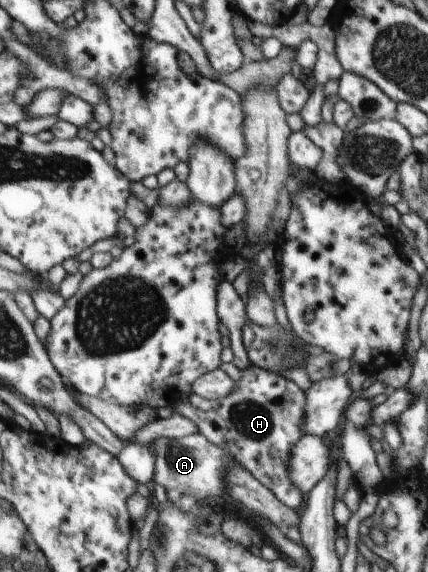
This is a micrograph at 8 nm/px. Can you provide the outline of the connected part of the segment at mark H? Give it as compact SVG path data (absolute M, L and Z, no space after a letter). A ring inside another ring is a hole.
M250 364L240 371L240 381L233 384L232 392L227 397L204 400L194 395L190 401L173 409L175 414L192 421L204 438L233 454L237 463L278 501L293 511L298 509L304 494L294 487L287 475L291 448L304 435L305 393L295 382L272 370Z

